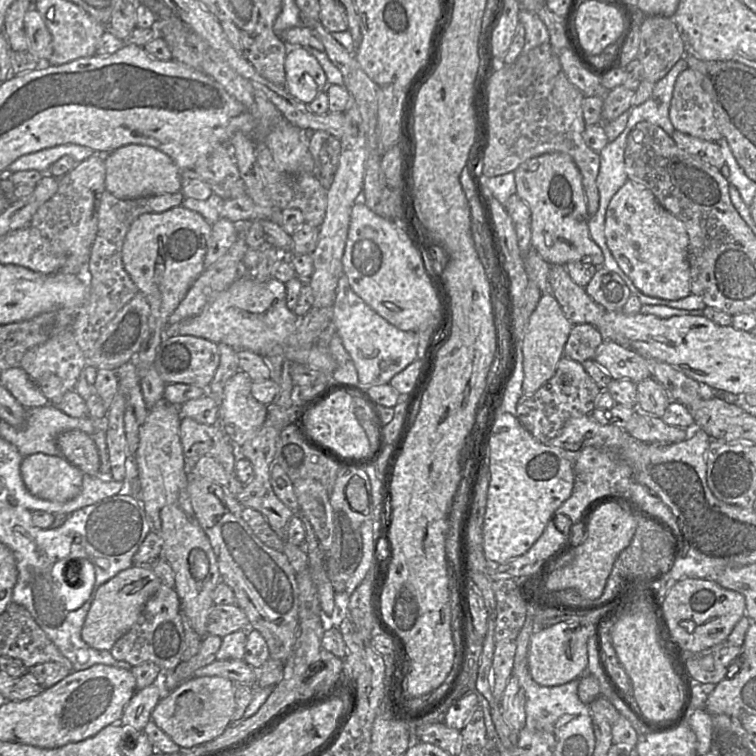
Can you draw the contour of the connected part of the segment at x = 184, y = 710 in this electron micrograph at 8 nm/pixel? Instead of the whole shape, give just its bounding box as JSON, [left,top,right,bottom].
[151,677,235,748]

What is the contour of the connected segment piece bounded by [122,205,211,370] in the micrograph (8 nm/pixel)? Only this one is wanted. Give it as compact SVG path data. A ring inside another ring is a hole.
M181 205L160 213L142 214L131 224L123 242L122 262L150 305L147 333L134 360L138 370L154 365L168 318L205 270L203 262L210 236L211 225L205 218Z

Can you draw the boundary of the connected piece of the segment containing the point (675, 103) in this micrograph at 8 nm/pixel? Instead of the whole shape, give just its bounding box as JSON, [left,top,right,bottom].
[669,68,722,142]

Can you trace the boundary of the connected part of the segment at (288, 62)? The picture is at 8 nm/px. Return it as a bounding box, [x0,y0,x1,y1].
[285,47,328,104]

